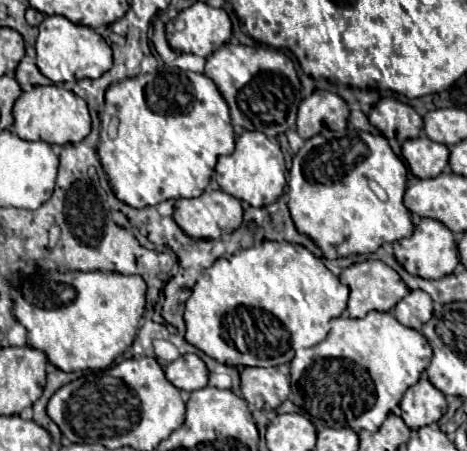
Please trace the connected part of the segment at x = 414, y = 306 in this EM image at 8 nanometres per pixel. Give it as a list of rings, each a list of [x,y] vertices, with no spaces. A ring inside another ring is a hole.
[[[410,290],[408,296],[394,306],[394,316],[400,324],[420,330],[420,326],[432,318],[432,298],[422,290]]]

